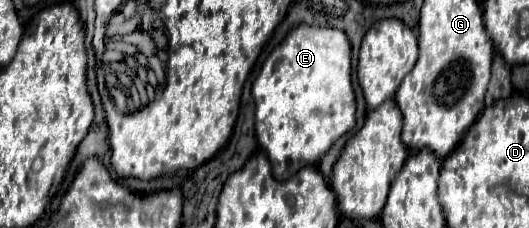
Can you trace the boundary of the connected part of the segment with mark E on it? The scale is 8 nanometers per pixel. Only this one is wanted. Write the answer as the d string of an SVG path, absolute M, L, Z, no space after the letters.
M300 24L292 28L286 38L272 50L252 86L252 96L256 102L256 136L262 148L268 152L276 180L288 180L304 164L318 164L326 150L342 134L354 128L356 100L350 76L350 42L348 36L336 28L316 28Z

